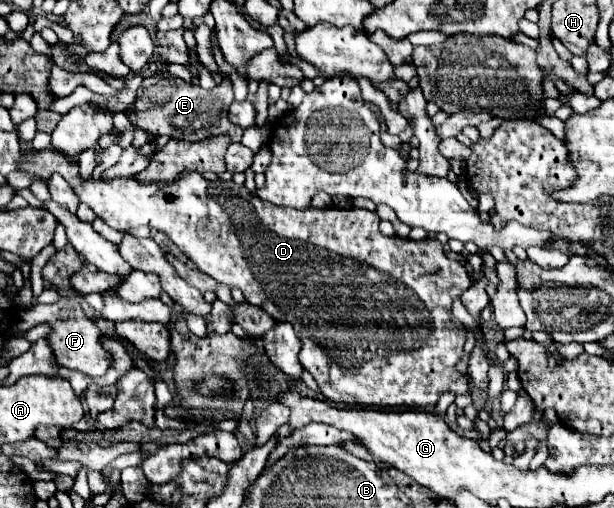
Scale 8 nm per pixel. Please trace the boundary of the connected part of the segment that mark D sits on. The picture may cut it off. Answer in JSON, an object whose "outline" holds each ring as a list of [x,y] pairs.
{"outline":[[[51,148],[43,150],[43,152],[29,152],[25,156],[21,156],[21,170],[27,170],[31,174],[37,174],[41,178],[49,178],[49,174],[59,172],[69,184],[71,188],[77,192],[79,200],[83,200],[99,218],[103,218],[103,222],[107,222],[107,226],[119,230],[119,232],[127,232],[133,226],[149,226],[155,228],[159,232],[163,232],[167,238],[171,238],[177,248],[191,260],[197,264],[197,268],[205,274],[209,274],[211,278],[215,278],[219,284],[225,284],[227,288],[241,288],[245,294],[245,300],[253,306],[259,306],[261,310],[265,310],[275,322],[289,322],[295,328],[295,334],[299,336],[299,340],[303,342],[301,348],[301,356],[299,362],[303,364],[303,368],[317,380],[321,394],[333,402],[345,402],[345,404],[363,404],[363,406],[405,406],[405,408],[425,408],[425,406],[435,406],[439,396],[445,392],[453,392],[455,396],[459,394],[471,394],[471,386],[469,386],[469,376],[457,370],[457,364],[463,358],[463,346],[467,340],[467,330],[461,326],[455,326],[451,320],[451,304],[453,298],[461,296],[469,286],[471,286],[471,278],[467,274],[467,270],[457,262],[457,260],[449,260],[443,252],[443,244],[437,238],[427,238],[421,242],[415,240],[403,240],[399,236],[383,236],[379,232],[379,216],[371,210],[365,208],[337,208],[337,206],[327,206],[327,208],[305,208],[305,210],[293,210],[293,208],[279,208],[273,206],[257,196],[253,196],[245,186],[231,182],[223,182],[223,180],[205,180],[201,174],[185,174],[181,178],[177,178],[171,184],[165,186],[141,186],[139,182],[135,182],[133,178],[115,178],[111,182],[99,180],[95,182],[93,178],[83,182],[79,178],[79,168],[77,162],[65,162],[65,158],[61,158],[61,154],[53,154]]]}

